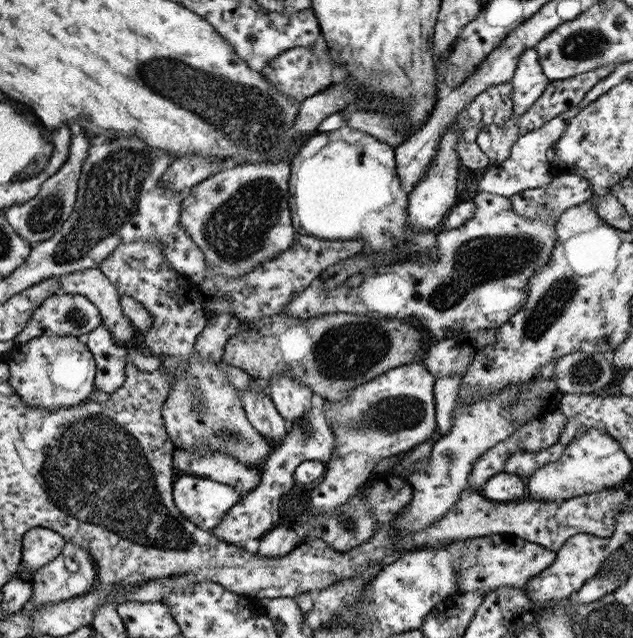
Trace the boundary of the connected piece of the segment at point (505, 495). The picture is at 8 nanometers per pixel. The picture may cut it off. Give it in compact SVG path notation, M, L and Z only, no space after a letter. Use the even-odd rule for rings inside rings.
M507 472L495 474L482 486L482 494L490 501L514 501L526 496L526 479Z

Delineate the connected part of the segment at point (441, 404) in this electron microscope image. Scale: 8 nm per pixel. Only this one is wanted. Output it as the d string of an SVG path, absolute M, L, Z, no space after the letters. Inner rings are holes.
M455 374L436 379L434 384L435 417L437 422L438 438L450 432L453 425L453 412L457 407L458 389L462 386L462 376Z

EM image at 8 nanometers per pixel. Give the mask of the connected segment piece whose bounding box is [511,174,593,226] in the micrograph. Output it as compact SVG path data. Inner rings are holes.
M564 174L555 177L550 185L515 194L511 205L520 216L529 219L540 217L555 226L567 208L582 204L592 196L592 184L586 178Z

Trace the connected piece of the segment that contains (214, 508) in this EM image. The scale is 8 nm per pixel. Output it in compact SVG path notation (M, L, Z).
M177 475L172 485L172 498L177 509L190 522L204 531L210 531L216 525L219 525L223 516L227 515L226 511L230 510L244 495L246 494L241 494L227 484L220 484L208 477L194 475Z

